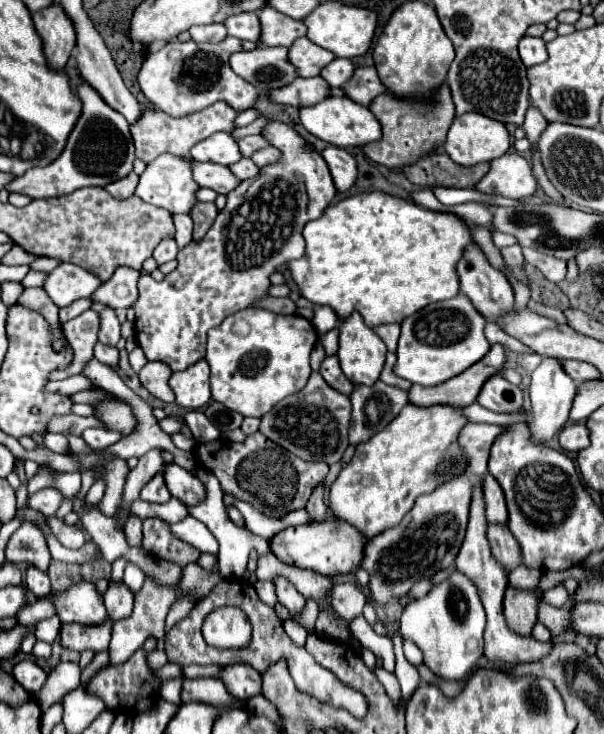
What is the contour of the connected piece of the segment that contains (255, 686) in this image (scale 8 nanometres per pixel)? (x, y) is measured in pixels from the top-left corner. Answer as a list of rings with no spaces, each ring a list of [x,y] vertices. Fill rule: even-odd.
[[[245,664],[227,666],[221,672],[221,680],[229,688],[229,692],[235,694],[235,698],[249,700],[261,694],[261,672],[253,670],[253,666]]]

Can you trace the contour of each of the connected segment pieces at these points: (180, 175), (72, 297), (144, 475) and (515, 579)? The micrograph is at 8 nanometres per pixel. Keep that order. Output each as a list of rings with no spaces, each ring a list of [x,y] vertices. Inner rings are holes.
[[[161,154],[153,162],[147,164],[145,172],[139,176],[139,184],[135,190],[135,196],[141,198],[147,204],[165,208],[169,212],[189,212],[195,204],[195,190],[199,186],[191,178],[191,166],[179,156],[173,154]]]
[[[63,262],[59,268],[55,268],[43,284],[47,294],[59,308],[69,306],[79,298],[93,296],[99,286],[101,280],[97,280],[95,274],[69,262]]]
[[[151,450],[149,454],[139,458],[139,464],[129,472],[125,480],[125,506],[131,506],[137,498],[141,488],[161,470],[163,458],[159,458],[159,450]]]
[[[524,565],[519,566],[509,573],[509,585],[522,590],[533,590],[538,588],[538,583],[541,576],[544,574],[543,570],[529,569]]]

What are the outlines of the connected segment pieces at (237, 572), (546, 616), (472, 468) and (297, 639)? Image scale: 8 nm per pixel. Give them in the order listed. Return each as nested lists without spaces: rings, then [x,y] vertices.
[[[199,468],[199,478],[201,482],[207,486],[207,500],[199,506],[191,506],[189,508],[189,514],[195,516],[197,520],[201,520],[209,532],[217,538],[219,542],[219,572],[225,576],[225,578],[231,578],[231,576],[243,576],[245,568],[247,568],[247,560],[249,560],[249,552],[251,548],[257,548],[259,550],[259,556],[261,554],[267,554],[269,552],[269,546],[267,546],[267,540],[251,534],[249,530],[245,528],[237,528],[233,524],[233,520],[229,518],[227,510],[225,510],[225,504],[223,504],[223,490],[219,486],[219,480],[207,470],[207,468]]]
[[[539,600],[539,610],[537,610],[537,620],[545,624],[553,636],[567,632],[569,628],[569,610],[573,608],[573,603],[568,602],[562,608],[553,608],[549,602]]]
[[[471,422],[461,428],[461,434],[457,436],[457,444],[461,446],[461,452],[465,454],[467,476],[481,478],[483,474],[487,474],[489,448],[501,430],[503,426],[471,424]]]
[[[287,620],[287,622],[285,622],[285,632],[289,634],[289,638],[291,638],[297,646],[303,646],[303,644],[305,644],[305,638],[307,638],[307,634],[309,634],[301,624],[297,624],[297,622],[293,622],[293,620]]]

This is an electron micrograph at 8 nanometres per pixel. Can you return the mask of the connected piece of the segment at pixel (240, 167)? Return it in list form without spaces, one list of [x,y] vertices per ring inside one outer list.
[[[241,158],[239,162],[235,162],[233,166],[229,166],[229,170],[239,178],[239,180],[245,180],[245,178],[253,178],[259,174],[259,168],[253,164],[253,160],[249,158]]]

